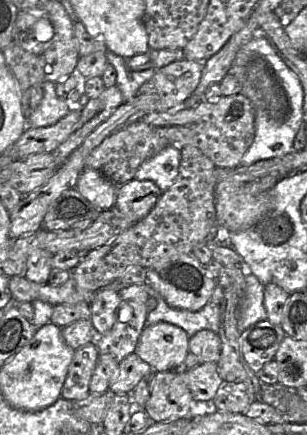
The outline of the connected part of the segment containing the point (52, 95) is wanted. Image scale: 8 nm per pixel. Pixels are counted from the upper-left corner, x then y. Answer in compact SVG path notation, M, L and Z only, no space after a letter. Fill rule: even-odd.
M44 81L43 98L33 110L28 109L27 127L47 127L54 125L70 111L65 99L57 96L55 83Z

